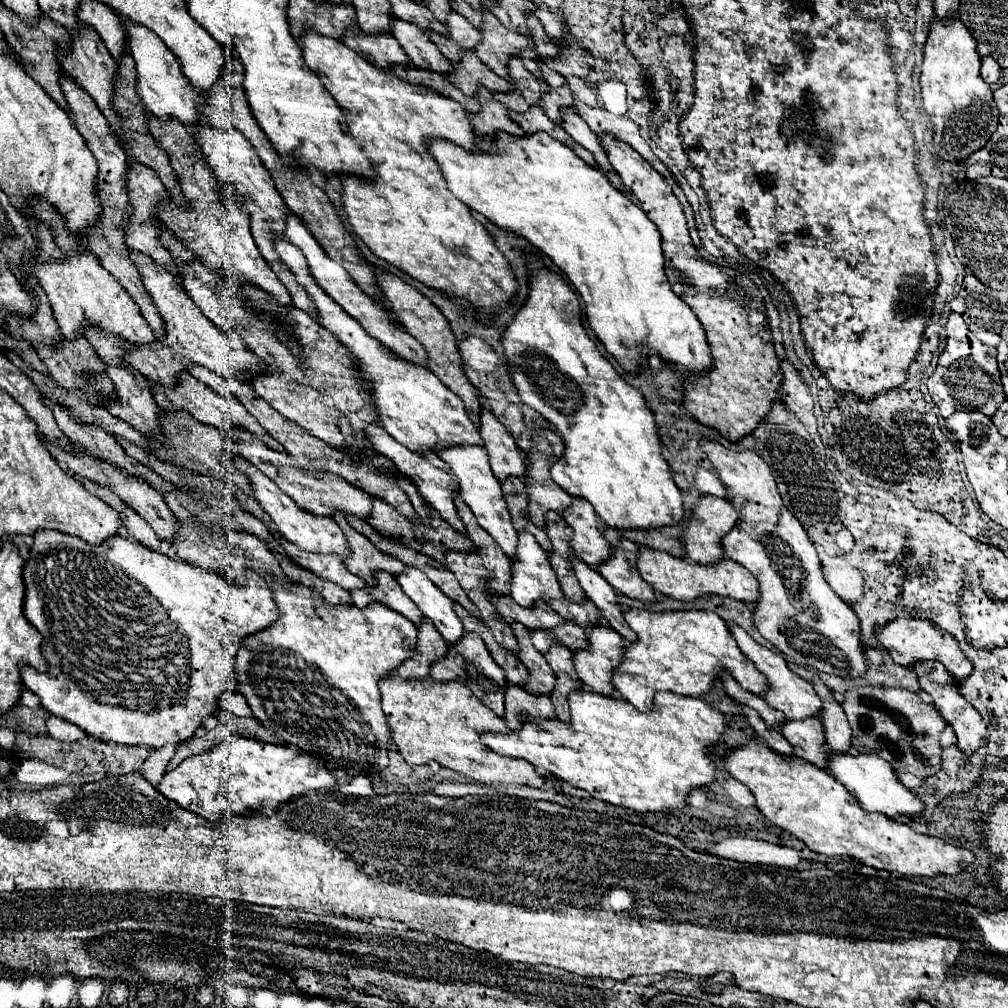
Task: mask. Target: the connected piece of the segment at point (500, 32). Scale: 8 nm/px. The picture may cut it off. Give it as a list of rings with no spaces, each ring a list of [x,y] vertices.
[[[482,10],[482,40],[474,48],[476,56],[498,76],[508,78],[508,58],[516,56],[520,48],[530,46],[532,40],[526,34],[508,30],[492,12]]]

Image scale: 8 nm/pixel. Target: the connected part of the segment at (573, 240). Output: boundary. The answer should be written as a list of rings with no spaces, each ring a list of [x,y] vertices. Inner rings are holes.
[[[496,132],[492,142],[496,152],[468,152],[444,138],[428,140],[428,152],[438,162],[448,182],[448,190],[500,228],[524,236],[530,244],[554,260],[554,264],[580,292],[586,304],[590,328],[602,340],[606,350],[624,366],[624,370],[636,372],[640,366],[646,365],[643,356],[648,359],[652,354],[657,354],[672,366],[682,366],[686,372],[708,370],[708,366],[712,366],[712,358],[704,330],[696,314],[672,292],[664,272],[662,236],[644,210],[626,194],[616,190],[598,168],[584,164],[572,148],[552,136],[546,136],[546,132],[530,136]]]

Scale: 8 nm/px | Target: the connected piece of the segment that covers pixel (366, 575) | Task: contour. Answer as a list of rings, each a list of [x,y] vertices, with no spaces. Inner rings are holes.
[[[332,516],[336,520],[336,524],[340,524],[342,532],[346,534],[346,540],[350,544],[350,556],[348,560],[342,560],[346,564],[346,568],[356,574],[358,578],[366,580],[368,584],[374,584],[374,576],[372,570],[386,570],[390,574],[400,574],[404,572],[406,564],[400,564],[400,560],[396,560],[394,556],[388,556],[386,552],[380,552],[374,544],[370,544],[370,540],[362,534],[358,534],[344,516]]]

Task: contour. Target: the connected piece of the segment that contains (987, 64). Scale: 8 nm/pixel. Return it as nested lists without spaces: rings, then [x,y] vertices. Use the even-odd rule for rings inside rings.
[[[986,56],[982,58],[982,68],[980,68],[980,76],[984,78],[984,82],[988,84],[994,84],[998,78],[1000,78],[1000,66],[998,62],[992,58],[992,56]]]

